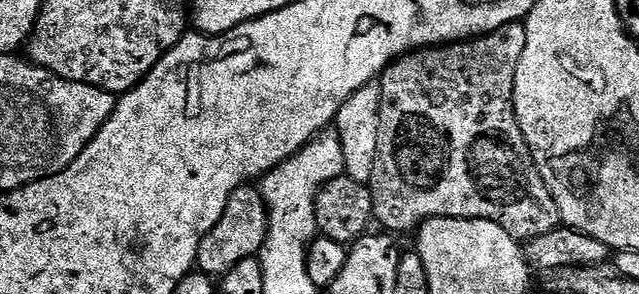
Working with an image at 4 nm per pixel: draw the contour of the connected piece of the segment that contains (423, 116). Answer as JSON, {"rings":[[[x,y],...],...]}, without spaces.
{"rings":[[[518,21],[516,23],[508,23],[499,29],[495,29],[486,35],[479,35],[475,39],[462,39],[460,43],[447,43],[438,45],[436,47],[423,47],[415,51],[409,52],[408,55],[402,55],[393,60],[379,76],[381,84],[381,108],[379,109],[379,149],[375,157],[375,173],[371,173],[371,181],[367,184],[371,197],[373,198],[373,213],[376,222],[382,223],[384,230],[389,233],[398,233],[397,231],[416,232],[421,224],[427,219],[434,219],[435,217],[447,217],[448,219],[486,219],[495,225],[499,225],[503,229],[507,229],[507,233],[511,233],[511,237],[518,241],[528,241],[535,237],[543,237],[545,233],[551,233],[557,227],[562,226],[561,214],[559,213],[559,205],[555,201],[553,194],[549,192],[549,187],[545,183],[544,175],[539,173],[539,169],[533,160],[533,154],[529,152],[527,141],[521,132],[521,126],[517,120],[517,114],[513,108],[513,90],[515,89],[515,73],[519,69],[519,57],[523,57],[523,49],[527,49],[527,29],[524,22]]]}

